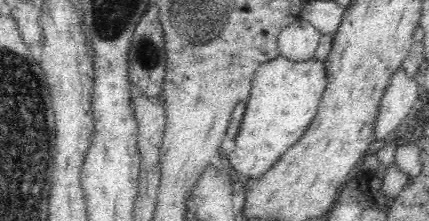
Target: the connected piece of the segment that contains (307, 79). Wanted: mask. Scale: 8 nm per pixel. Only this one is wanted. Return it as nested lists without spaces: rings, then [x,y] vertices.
[[[276,56],[271,61],[261,64],[254,74],[250,89],[250,97],[246,103],[246,111],[236,135],[234,149],[228,154],[228,160],[242,180],[257,178],[264,175],[292,147],[308,129],[318,111],[320,99],[326,89],[326,69],[321,59],[312,58],[308,61],[291,61],[284,56]]]

